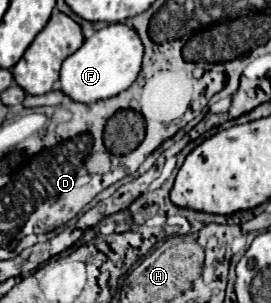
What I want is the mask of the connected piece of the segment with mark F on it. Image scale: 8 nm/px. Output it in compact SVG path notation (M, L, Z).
M108 24L64 60L60 68L60 90L82 104L112 98L136 80L142 66L142 54L144 46L134 30L124 24Z

